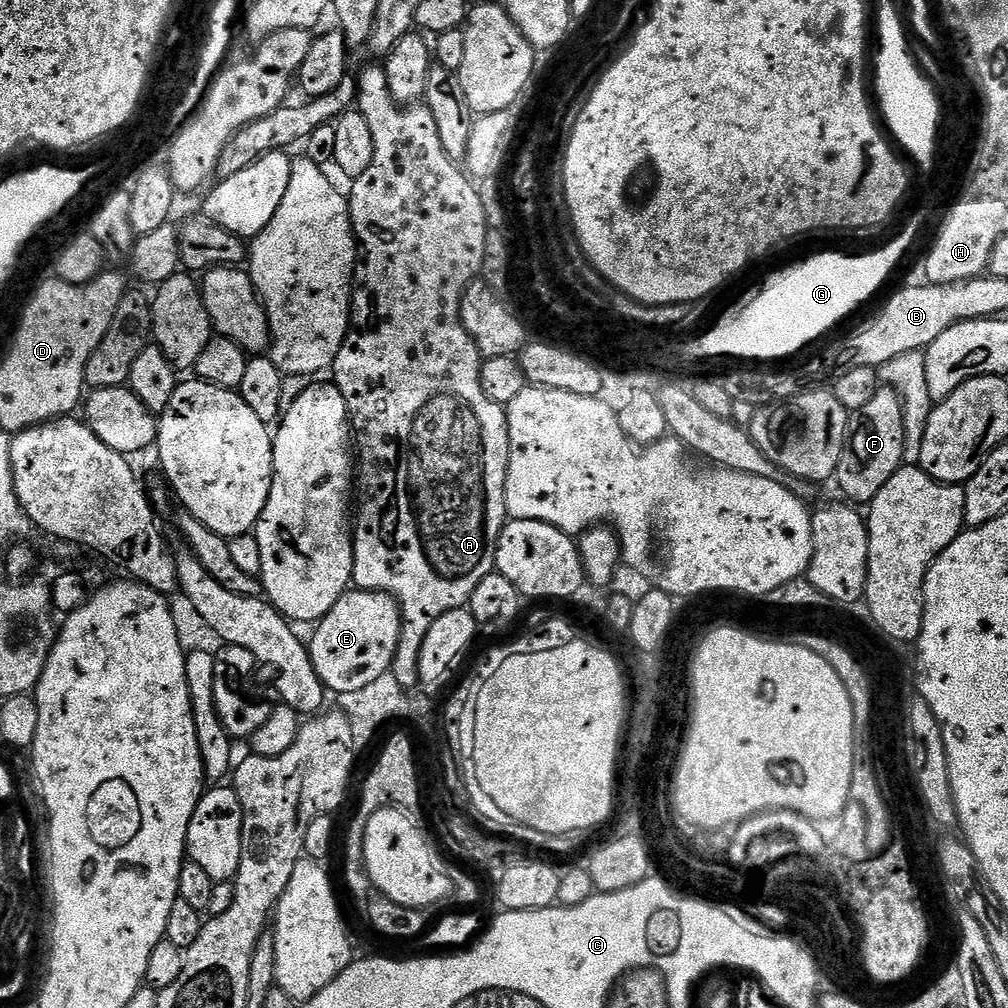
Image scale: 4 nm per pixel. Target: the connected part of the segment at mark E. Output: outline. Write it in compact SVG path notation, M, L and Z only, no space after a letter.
M349 590L336 603L330 611L325 614L321 620L315 625L316 633L310 639L310 651L312 653L312 664L316 668L316 673L320 675L320 681L324 683L325 689L329 693L339 694L342 692L353 692L354 690L362 690L362 686L370 686L370 682L374 682L374 678L382 678L384 672L389 671L392 667L392 659L396 653L396 647L400 641L400 607L396 605L396 599L388 596L384 592L365 592L363 590Z

